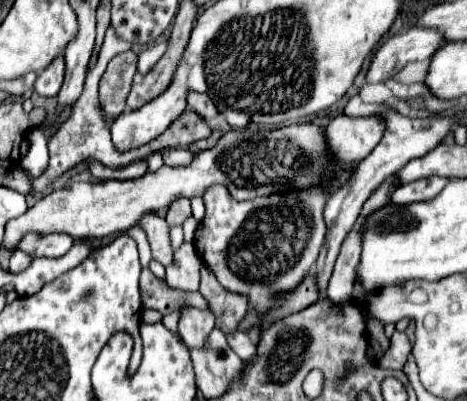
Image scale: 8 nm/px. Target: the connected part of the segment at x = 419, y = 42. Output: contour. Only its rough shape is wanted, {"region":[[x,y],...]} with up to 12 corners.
{"region":[[423,26],[395,34],[377,50],[367,82],[385,82],[443,46]]}

